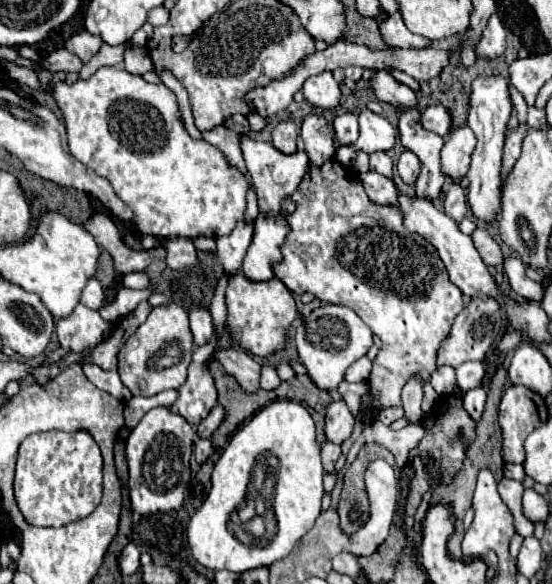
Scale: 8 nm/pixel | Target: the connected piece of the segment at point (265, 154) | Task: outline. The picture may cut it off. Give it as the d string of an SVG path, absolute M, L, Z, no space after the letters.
M240 134L240 148L246 160L246 170L252 176L252 184L256 186L258 194L258 218L254 220L254 236L250 242L250 248L244 258L244 274L250 280L272 280L274 272L272 266L282 260L282 244L290 232L290 224L286 224L288 214L282 210L282 200L292 196L302 182L306 170L308 170L308 156L306 152L296 152L292 156L286 156L278 152L270 142L258 142L258 140L248 140L248 134Z

